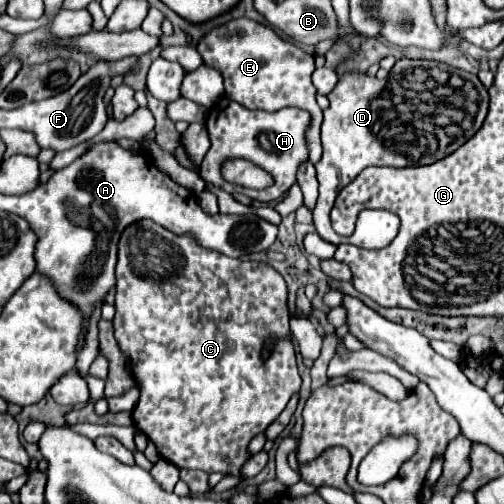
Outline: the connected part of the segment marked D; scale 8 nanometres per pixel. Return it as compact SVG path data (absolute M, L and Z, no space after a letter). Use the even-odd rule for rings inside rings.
M409 58L397 60L385 80L369 76L367 72L357 72L357 70L345 72L327 98L331 100L331 104L327 110L323 110L323 124L321 124L323 156L315 164L317 180L319 180L319 198L313 210L313 224L317 228L317 234L323 240L331 244L349 243L365 250L379 250L389 246L399 232L399 220L393 212L364 209L357 218L355 232L351 236L339 236L331 228L331 220L329 220L329 210L333 208L339 190L347 186L367 166L405 168L405 166L423 166L445 158L447 154L463 146L483 126L485 110L489 102L487 88L481 84L481 80L475 74L463 72L443 62L409 60Z

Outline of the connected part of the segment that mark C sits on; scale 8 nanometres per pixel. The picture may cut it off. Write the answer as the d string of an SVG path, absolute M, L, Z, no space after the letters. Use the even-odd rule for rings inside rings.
M139 220L137 224L131 224L125 228L121 242L119 242L119 262L117 262L117 294L115 294L115 308L117 314L113 318L115 324L115 338L119 340L121 350L131 360L131 370L137 386L141 388L141 398L133 410L133 422L139 432L143 432L159 450L159 454L175 464L177 468L191 468L191 470L203 470L207 474L221 472L223 476L239 476L245 460L249 460L251 452L247 450L253 436L267 430L267 426L283 412L293 392L301 386L301 376L297 372L295 364L295 350L289 336L289 308L287 308L287 284L281 278L277 270L273 270L269 264L253 262L253 260L235 260L229 256L223 256L213 250L201 248L191 236L177 238L175 234L167 232L159 224L153 224L151 220ZM265 336L277 336L277 348L271 352L269 358L261 358L261 348L265 342Z

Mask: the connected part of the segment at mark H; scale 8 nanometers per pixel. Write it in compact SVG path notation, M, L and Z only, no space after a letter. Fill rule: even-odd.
M223 96L213 108L209 108L205 126L207 126L207 132L211 138L211 148L201 162L201 178L205 182L211 182L211 184L223 188L229 194L241 192L257 202L279 200L289 190L289 186L293 186L297 182L297 178L295 178L297 168L309 158L309 150L305 144L305 132L309 128L309 122L311 122L309 112L301 110L301 108L283 108L283 110L271 114L271 112L263 112L263 110L247 110L241 104ZM233 158L243 158L243 160L249 160L249 162L261 166L265 172L269 172L273 176L273 186L269 186L265 190L251 190L251 188L243 188L239 184L229 184L221 174L221 166L225 160L233 160Z

